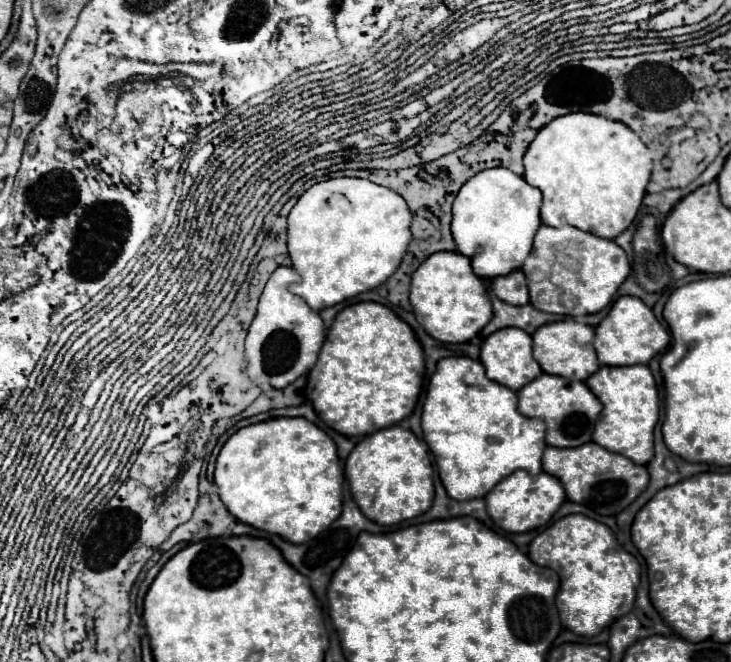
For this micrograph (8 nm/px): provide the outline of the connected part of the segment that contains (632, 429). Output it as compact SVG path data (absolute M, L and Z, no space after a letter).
M648 365L632 367L600 367L586 379L590 391L604 405L598 415L592 441L606 451L620 453L636 465L646 465L654 457L654 427L658 423L658 391Z

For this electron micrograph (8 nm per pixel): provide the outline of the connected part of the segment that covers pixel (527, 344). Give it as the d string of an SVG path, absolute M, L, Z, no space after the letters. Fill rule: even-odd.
M500 329L498 333L486 337L482 343L480 363L486 367L486 377L512 391L522 389L526 383L542 375L540 365L532 357L532 337L528 333L522 333L522 329Z

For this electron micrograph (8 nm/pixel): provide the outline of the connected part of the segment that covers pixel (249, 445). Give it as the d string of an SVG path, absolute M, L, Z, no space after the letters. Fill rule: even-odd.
M278 417L236 431L222 447L216 459L214 483L226 509L246 525L260 531L280 535L284 541L300 545L312 541L330 527L342 513L342 463L336 453L334 441L314 423L302 417Z

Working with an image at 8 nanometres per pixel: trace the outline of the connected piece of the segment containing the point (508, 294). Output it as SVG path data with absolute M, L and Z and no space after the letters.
M514 271L506 277L496 277L492 281L492 291L500 301L510 305L526 305L530 299L522 271Z

